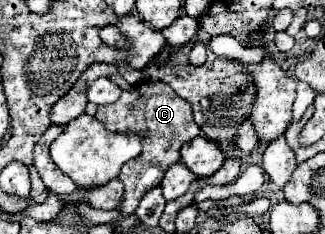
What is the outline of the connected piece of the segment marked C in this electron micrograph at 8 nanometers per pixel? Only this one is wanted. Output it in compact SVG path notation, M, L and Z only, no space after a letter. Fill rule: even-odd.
M158 80L142 82L138 86L132 86L130 90L122 90L122 96L114 104L98 106L95 117L110 131L128 133L128 130L140 130L144 134L144 148L140 156L126 162L118 174L118 179L124 184L124 198L118 210L124 216L134 214L140 198L150 188L160 184L170 164L180 162L182 144L202 134L202 128L198 128L198 124L192 118L190 104L184 98L180 98L168 84Z

